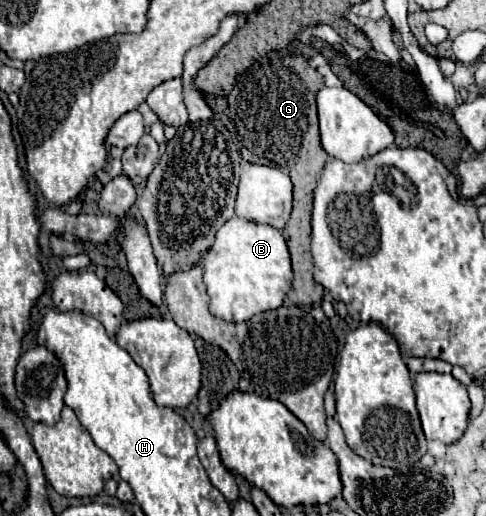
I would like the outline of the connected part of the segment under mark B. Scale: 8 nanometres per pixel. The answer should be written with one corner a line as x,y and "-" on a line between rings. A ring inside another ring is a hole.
229,218
217,230
213,246
203,254
203,282
211,298
213,316
227,322
243,322
255,314
275,310
291,288
293,272
281,230
267,224
253,224
243,218

